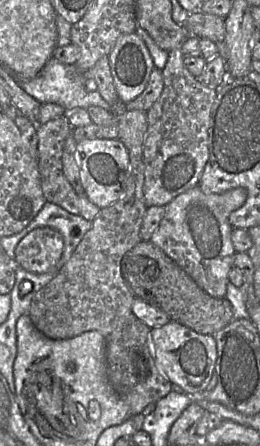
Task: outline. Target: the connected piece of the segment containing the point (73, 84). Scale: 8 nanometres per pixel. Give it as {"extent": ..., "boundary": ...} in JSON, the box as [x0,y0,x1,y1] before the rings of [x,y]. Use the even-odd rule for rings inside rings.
{"extent":[16,56,127,117],"boundary":[[[53,56],[34,78],[26,80],[19,77],[16,78],[19,86],[41,105],[55,103],[62,106],[65,110],[72,110],[74,108],[87,110],[87,108],[91,106],[97,106],[111,111],[117,117],[122,116],[127,111],[125,104],[121,102],[115,105],[109,105],[97,92],[94,80],[86,78],[86,76],[78,70],[76,64],[63,64]]]}

